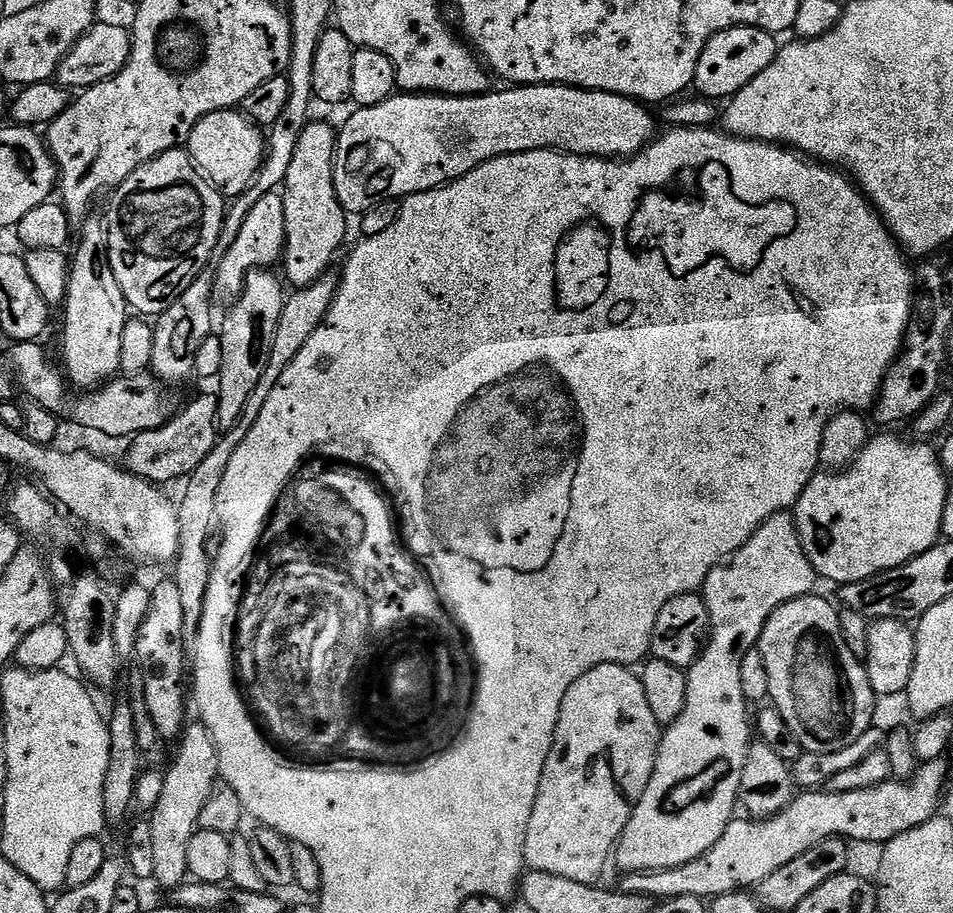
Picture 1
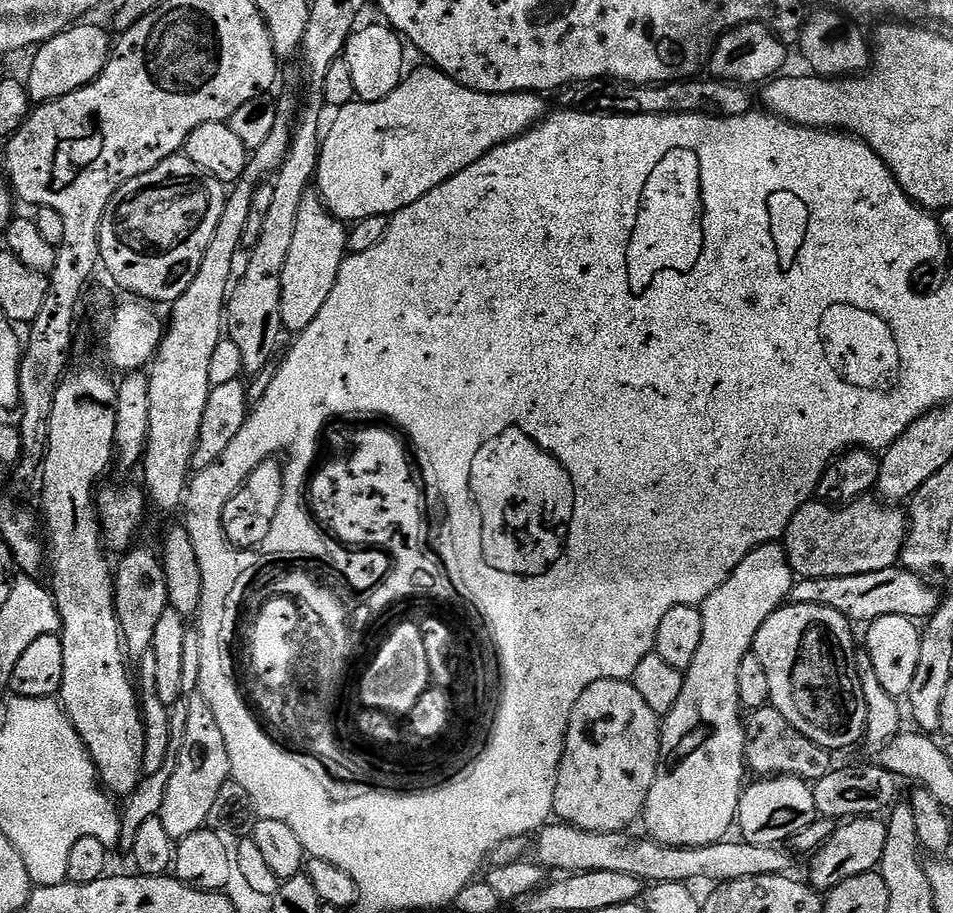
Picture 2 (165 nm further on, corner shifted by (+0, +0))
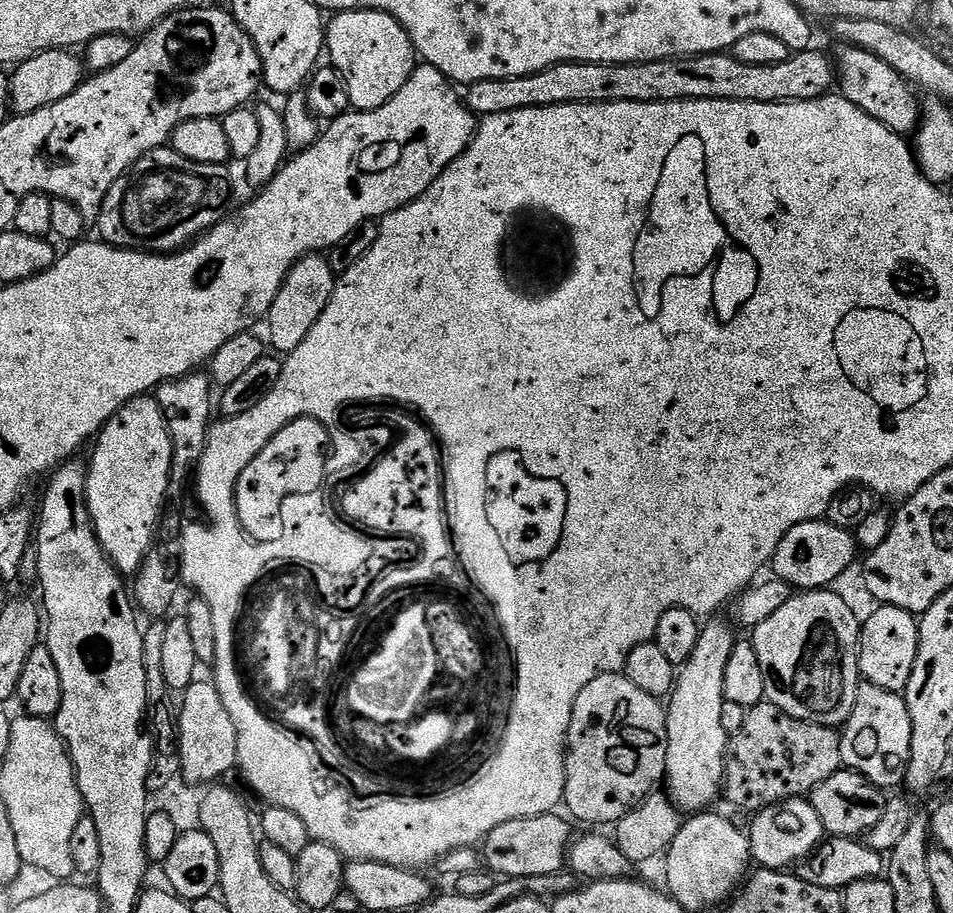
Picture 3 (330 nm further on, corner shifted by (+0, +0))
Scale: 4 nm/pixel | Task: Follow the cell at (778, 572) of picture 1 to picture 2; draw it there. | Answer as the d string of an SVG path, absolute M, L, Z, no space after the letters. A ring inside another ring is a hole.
M773 542L756 548L746 558L742 558L740 565L730 574L730 578L726 578L726 582L722 582L722 586L718 586L718 590L714 590L714 594L710 594L710 598L704 600L700 608L702 642L698 642L698 654L694 654L694 662L690 662L690 666L684 672L682 695L679 696L678 702L674 702L674 710L670 710L670 714L663 717L660 730L660 765L656 771L654 786L650 786L650 794L646 798L642 813L642 824L648 827L647 835L658 841L659 844L674 846L675 848L701 848L707 844L721 843L727 837L724 835L731 828L733 831L736 824L736 811L740 805L740 794L746 784L746 779L744 780L744 776L746 777L746 765L744 763L744 730L746 724L742 716L740 720L742 709L738 698L738 669L742 667L742 658L746 658L746 654L753 651L756 635L758 630L762 630L766 618L770 618L770 614L774 614L778 609L785 607L786 601L791 597L793 583L794 573L792 567L788 565L788 554L784 550L784 545L780 542Z

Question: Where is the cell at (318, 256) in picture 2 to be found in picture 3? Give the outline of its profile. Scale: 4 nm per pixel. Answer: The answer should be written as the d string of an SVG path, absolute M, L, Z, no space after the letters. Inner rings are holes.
M320 254L304 256L292 267L290 274L286 274L278 290L278 298L274 298L266 317L266 340L271 347L273 344L277 348L277 353L287 354L302 346L302 338L306 338L306 334L310 334L310 329L314 327L314 322L322 318L322 310L326 310L326 302L330 302L330 294L334 294L337 279L337 273L330 270L327 259Z

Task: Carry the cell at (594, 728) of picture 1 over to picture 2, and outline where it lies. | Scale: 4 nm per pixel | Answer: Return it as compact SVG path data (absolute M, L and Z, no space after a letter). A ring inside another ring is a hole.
M599 680L578 698L570 714L564 753L554 786L553 813L563 823L587 832L623 832L641 819L644 803L660 765L661 717L646 706L642 694L627 680Z

